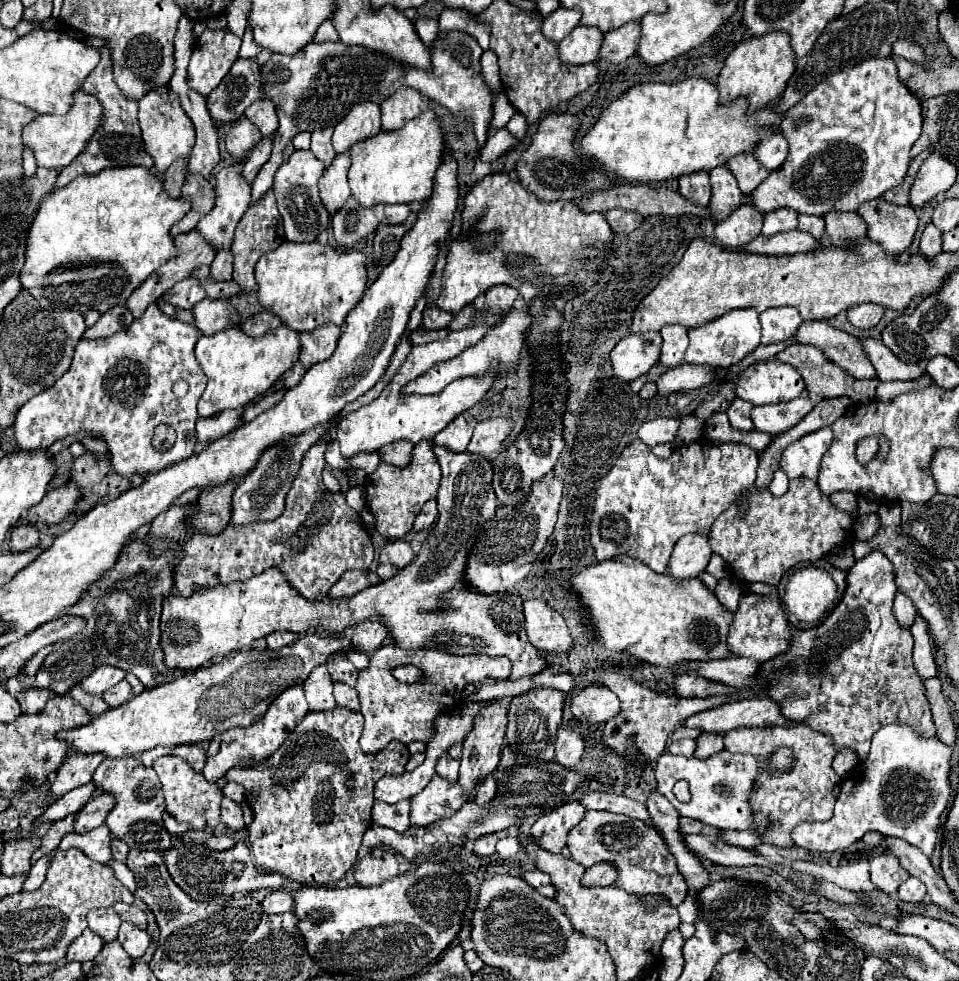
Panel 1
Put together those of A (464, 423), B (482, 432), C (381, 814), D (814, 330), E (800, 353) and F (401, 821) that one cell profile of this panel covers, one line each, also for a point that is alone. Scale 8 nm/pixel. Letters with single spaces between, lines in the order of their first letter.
A
B
C F
D
E

